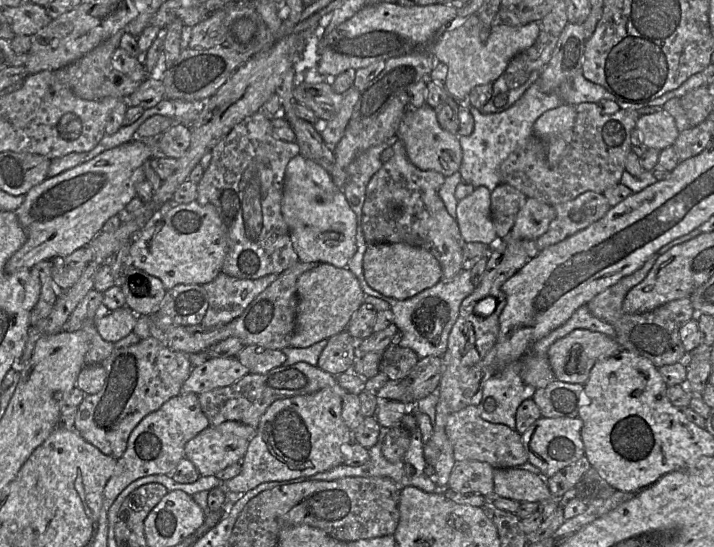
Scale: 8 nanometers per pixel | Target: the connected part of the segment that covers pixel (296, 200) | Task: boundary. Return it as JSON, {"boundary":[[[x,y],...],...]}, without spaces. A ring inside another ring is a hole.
{"boundary":[[[301,154],[293,157],[286,166],[281,212],[299,261],[347,267],[357,250],[356,215],[330,174]]]}

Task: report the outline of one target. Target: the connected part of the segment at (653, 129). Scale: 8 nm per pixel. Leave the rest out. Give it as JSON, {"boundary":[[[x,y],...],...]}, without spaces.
{"boundary":[[[663,109],[653,114],[641,115],[636,128],[642,133],[644,146],[659,151],[673,146],[680,134],[674,118]]]}

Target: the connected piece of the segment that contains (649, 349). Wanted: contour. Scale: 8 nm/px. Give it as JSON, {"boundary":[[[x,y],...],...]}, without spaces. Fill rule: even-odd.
{"boundary":[[[659,251],[653,254],[638,270],[597,294],[586,304],[593,316],[614,328],[616,341],[622,349],[644,356],[657,368],[687,358],[688,353],[680,340],[679,330],[687,321],[696,317],[689,297],[670,301],[644,313],[629,314],[623,311],[622,304],[626,294],[647,276],[659,255]]]}

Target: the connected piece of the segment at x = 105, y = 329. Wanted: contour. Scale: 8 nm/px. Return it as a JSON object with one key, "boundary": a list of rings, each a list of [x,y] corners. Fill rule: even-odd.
{"boundary":[[[124,306],[111,312],[102,312],[95,319],[95,327],[105,341],[115,343],[131,332],[138,315]]]}

